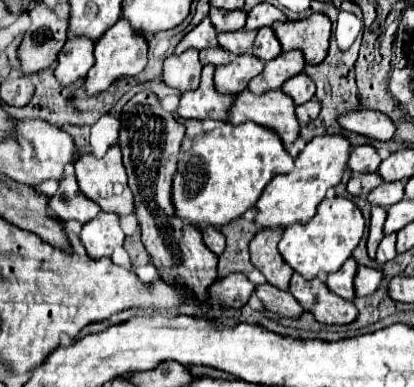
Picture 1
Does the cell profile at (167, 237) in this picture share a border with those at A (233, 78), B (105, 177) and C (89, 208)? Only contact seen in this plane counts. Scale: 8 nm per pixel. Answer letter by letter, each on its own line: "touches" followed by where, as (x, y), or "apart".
A: apart
B: touches (127, 177)
C: apart

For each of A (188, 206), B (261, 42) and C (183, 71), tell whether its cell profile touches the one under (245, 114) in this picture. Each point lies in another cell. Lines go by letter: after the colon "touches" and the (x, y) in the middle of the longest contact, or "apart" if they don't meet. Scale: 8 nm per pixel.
A: touches (261, 125)
B: apart
C: apart

